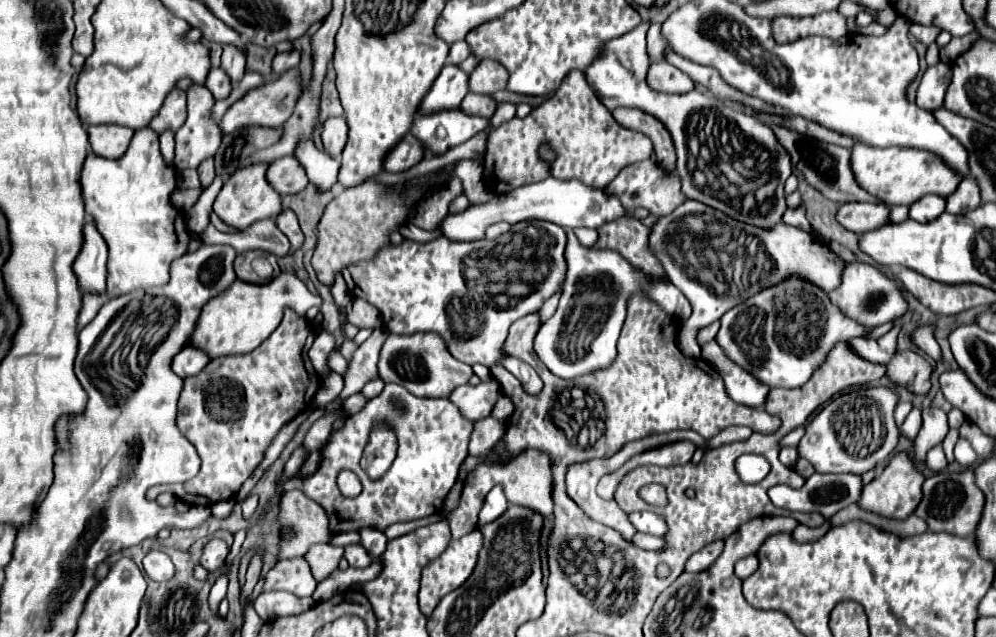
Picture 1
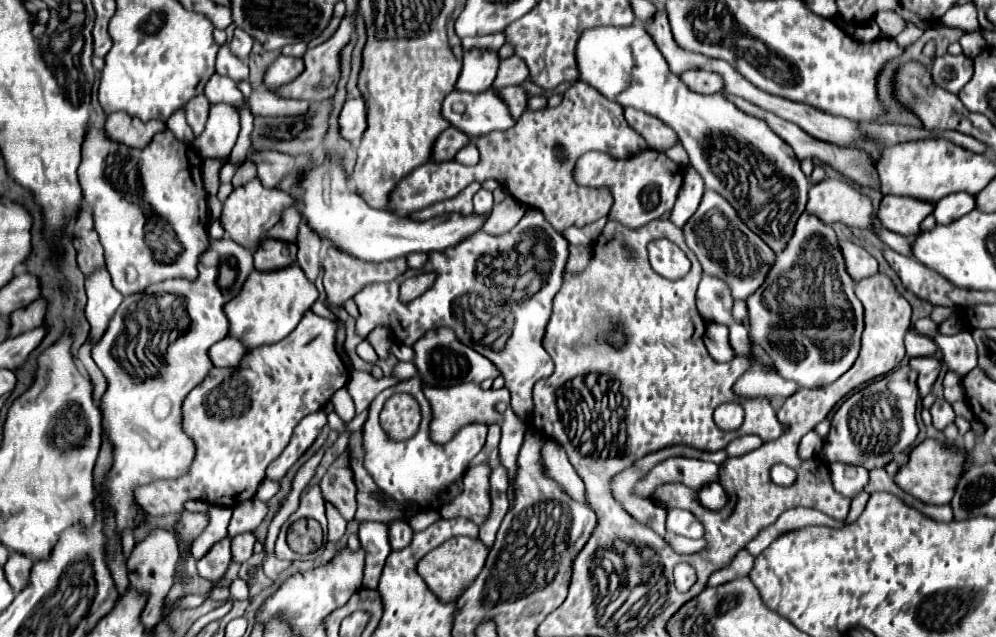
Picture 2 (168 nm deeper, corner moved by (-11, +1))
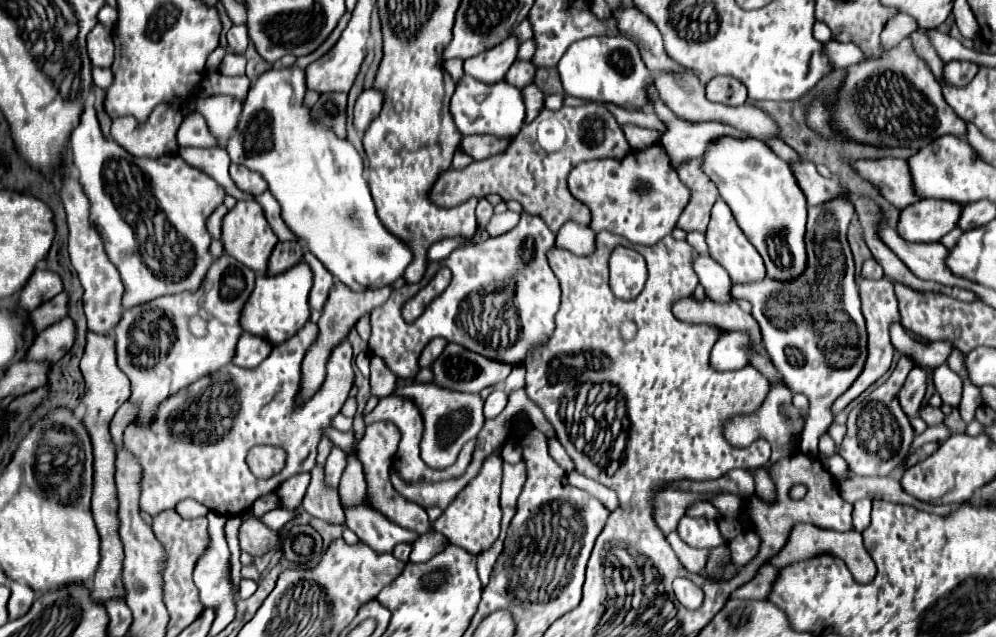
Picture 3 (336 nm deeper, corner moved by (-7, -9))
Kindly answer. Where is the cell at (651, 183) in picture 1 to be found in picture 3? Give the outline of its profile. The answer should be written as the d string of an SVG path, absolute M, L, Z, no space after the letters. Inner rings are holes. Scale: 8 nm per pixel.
M652 144L652 146L642 148L642 150L632 150L624 158L582 162L570 172L570 190L580 202L584 202L590 208L592 220L588 226L594 232L608 230L608 232L618 234L634 244L646 244L646 246L652 246L658 240L662 240L664 236L672 234L680 214L684 212L684 208L688 206L690 196L692 196L690 188L684 186L682 180L678 178L676 168L672 166L672 158L662 144Z

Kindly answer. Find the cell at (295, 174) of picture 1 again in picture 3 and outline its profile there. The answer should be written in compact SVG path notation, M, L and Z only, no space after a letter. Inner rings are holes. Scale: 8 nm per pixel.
M230 164L230 178L236 184L236 188L240 188L242 192L248 192L252 196L262 194L268 188L268 184L264 180L260 180L260 174L252 174L250 170L244 170L244 166Z

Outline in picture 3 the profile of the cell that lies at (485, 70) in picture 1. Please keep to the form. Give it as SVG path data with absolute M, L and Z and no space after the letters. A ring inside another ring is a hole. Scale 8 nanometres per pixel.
M516 60L506 74L506 82L512 82L516 88L524 88L534 82L534 74L536 66L532 66L532 60Z

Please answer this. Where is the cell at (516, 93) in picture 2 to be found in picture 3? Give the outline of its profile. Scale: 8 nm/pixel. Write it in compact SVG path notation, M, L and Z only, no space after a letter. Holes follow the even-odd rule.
M536 84L526 86L524 88L524 104L528 106L528 114L526 114L524 122L532 122L544 108L544 92Z

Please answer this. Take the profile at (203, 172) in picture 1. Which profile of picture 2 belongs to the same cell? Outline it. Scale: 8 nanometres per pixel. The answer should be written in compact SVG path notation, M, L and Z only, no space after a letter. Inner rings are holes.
M210 104L206 130L192 142L202 158L228 160L240 132L238 110L230 104Z

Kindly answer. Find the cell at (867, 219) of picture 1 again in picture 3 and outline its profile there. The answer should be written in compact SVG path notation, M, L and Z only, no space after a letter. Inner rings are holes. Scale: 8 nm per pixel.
M920 200L916 206L908 206L902 210L898 230L910 242L940 242L948 232L952 232L960 220L962 206L958 202L948 200Z

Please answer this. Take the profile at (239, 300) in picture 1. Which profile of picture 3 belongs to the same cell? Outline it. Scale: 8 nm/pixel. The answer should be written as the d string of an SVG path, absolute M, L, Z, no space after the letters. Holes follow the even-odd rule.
M304 260L292 266L292 270L286 270L284 274L258 276L252 298L244 306L244 318L240 320L244 322L244 330L250 334L260 334L262 338L268 338L274 346L292 338L310 318L308 296L312 288L312 276L314 274Z

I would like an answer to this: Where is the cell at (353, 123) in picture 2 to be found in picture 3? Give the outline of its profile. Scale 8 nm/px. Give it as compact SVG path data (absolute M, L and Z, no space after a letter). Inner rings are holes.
M368 88L358 96L356 108L354 108L354 124L360 134L364 134L364 130L370 126L370 122L378 116L378 112L382 110L382 102L384 102L382 90Z

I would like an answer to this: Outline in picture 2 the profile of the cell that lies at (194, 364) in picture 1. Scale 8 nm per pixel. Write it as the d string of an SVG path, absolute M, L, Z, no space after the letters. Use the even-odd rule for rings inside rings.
M224 338L208 350L208 358L216 368L236 368L240 364L240 356L244 356L244 348L236 338Z

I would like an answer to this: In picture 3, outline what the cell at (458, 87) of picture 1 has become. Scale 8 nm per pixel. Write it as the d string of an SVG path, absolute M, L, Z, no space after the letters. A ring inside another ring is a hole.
M510 36L496 48L486 50L476 58L468 58L468 62L464 62L464 72L472 74L474 78L480 78L482 82L500 82L506 76L512 62L516 60L518 48L520 48L518 38Z

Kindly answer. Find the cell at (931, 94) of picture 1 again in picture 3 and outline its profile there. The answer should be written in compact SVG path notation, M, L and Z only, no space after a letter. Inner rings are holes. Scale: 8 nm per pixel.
M954 60L944 66L944 78L946 82L954 86L966 86L978 72L978 64L974 62L964 62L964 60Z

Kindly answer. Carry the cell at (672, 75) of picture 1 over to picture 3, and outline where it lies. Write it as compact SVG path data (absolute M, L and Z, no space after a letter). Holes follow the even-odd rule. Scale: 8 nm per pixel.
M732 76L712 78L712 82L708 82L706 86L706 94L708 94L708 100L722 102L728 106L742 106L746 104L746 98L748 98L746 86Z

